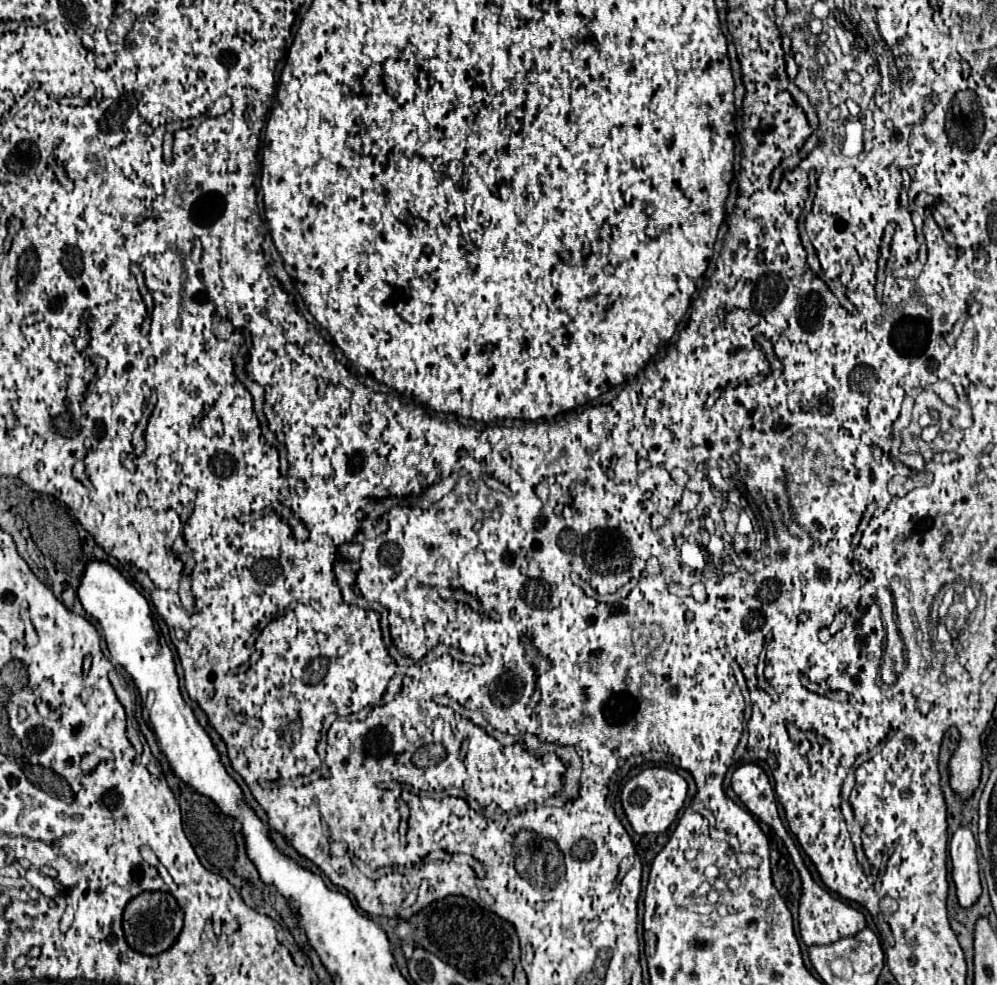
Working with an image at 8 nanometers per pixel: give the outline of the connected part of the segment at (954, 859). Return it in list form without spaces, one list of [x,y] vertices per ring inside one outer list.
[[[959,828],[949,842],[951,878],[957,888],[961,908],[971,908],[981,896],[981,880],[977,866],[977,842],[969,828]]]

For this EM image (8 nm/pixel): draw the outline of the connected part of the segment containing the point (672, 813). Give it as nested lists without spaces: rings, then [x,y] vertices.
[[[661,766],[645,768],[635,778],[631,778],[621,792],[621,802],[623,802],[625,814],[627,814],[631,826],[637,834],[661,834],[661,832],[665,832],[673,824],[673,820],[677,818],[679,810],[683,808],[685,798],[687,798],[685,778],[679,776],[677,772],[661,768]]]

